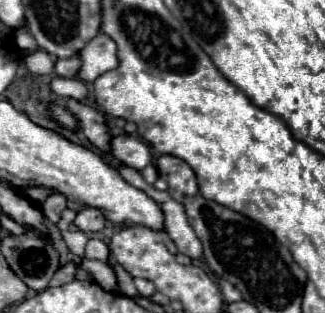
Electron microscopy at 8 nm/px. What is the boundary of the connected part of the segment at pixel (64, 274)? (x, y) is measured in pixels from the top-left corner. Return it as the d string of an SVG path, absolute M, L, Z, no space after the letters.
M67 264L67 266L63 266L63 268L59 268L55 272L55 276L51 280L51 286L61 286L65 282L71 282L73 276L75 276L75 266L73 264Z

